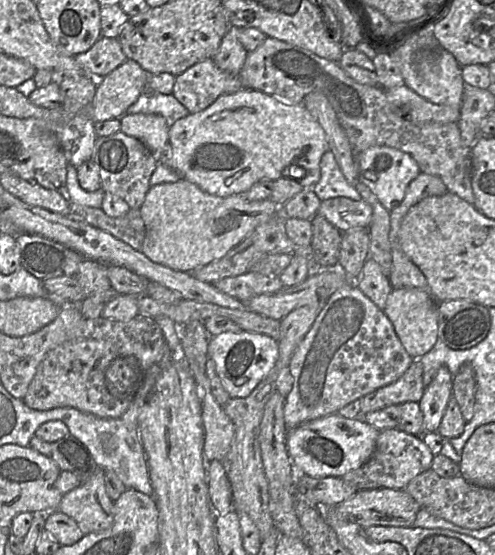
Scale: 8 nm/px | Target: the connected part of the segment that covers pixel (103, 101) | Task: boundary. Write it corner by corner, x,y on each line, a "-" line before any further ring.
127,59
111,73
97,78
97,89
84,115
94,123
121,118
146,91
150,74
136,61

